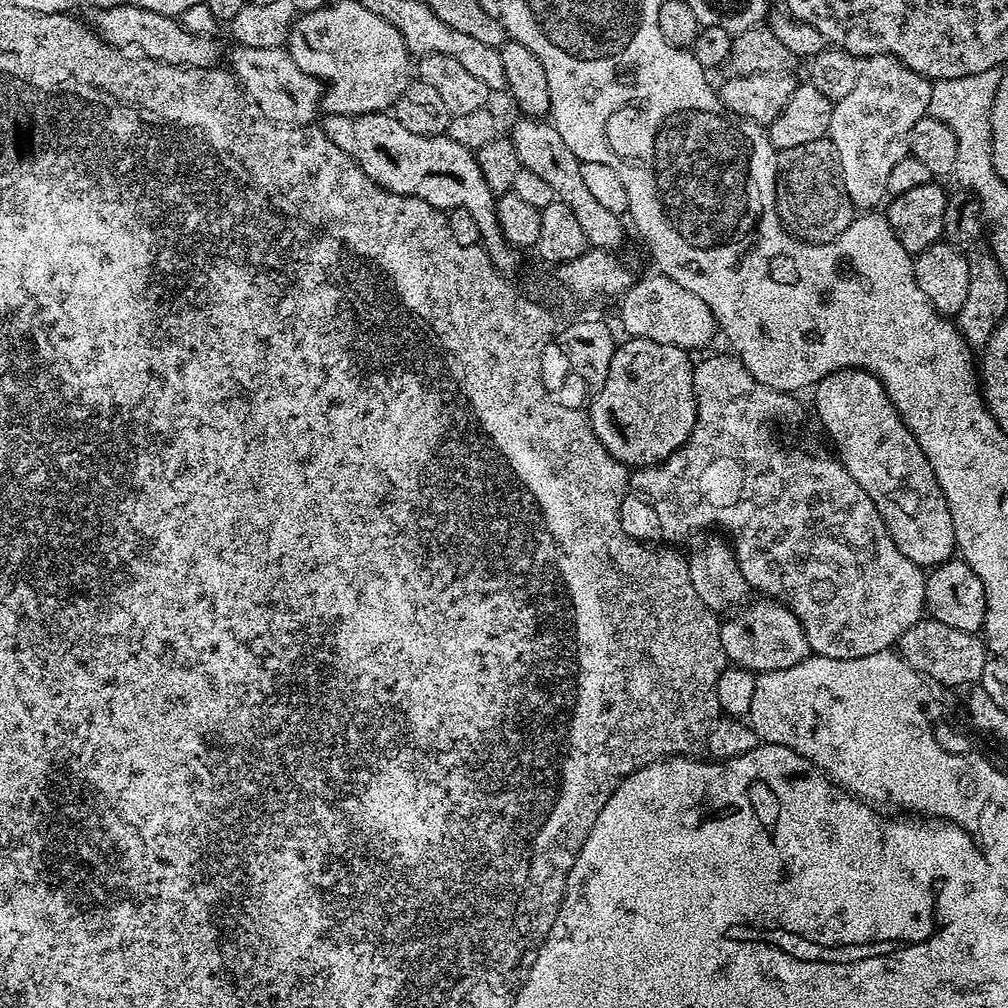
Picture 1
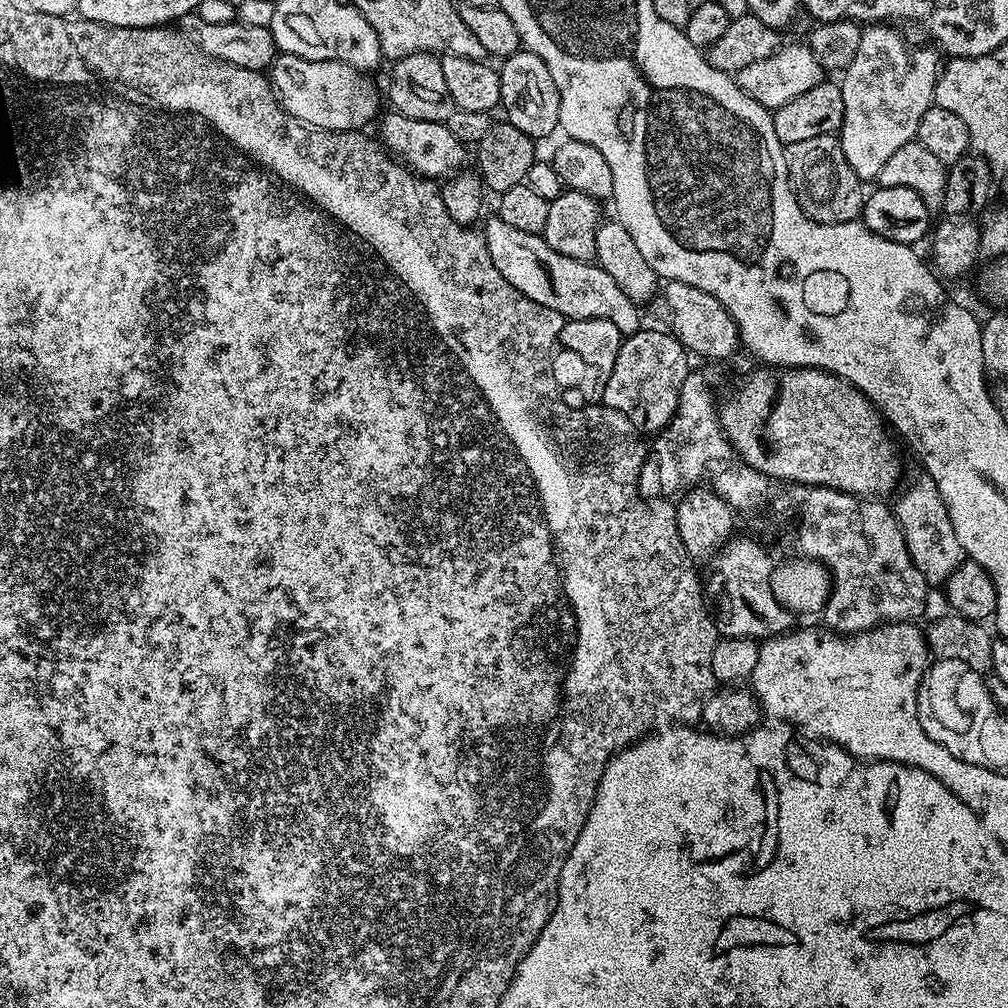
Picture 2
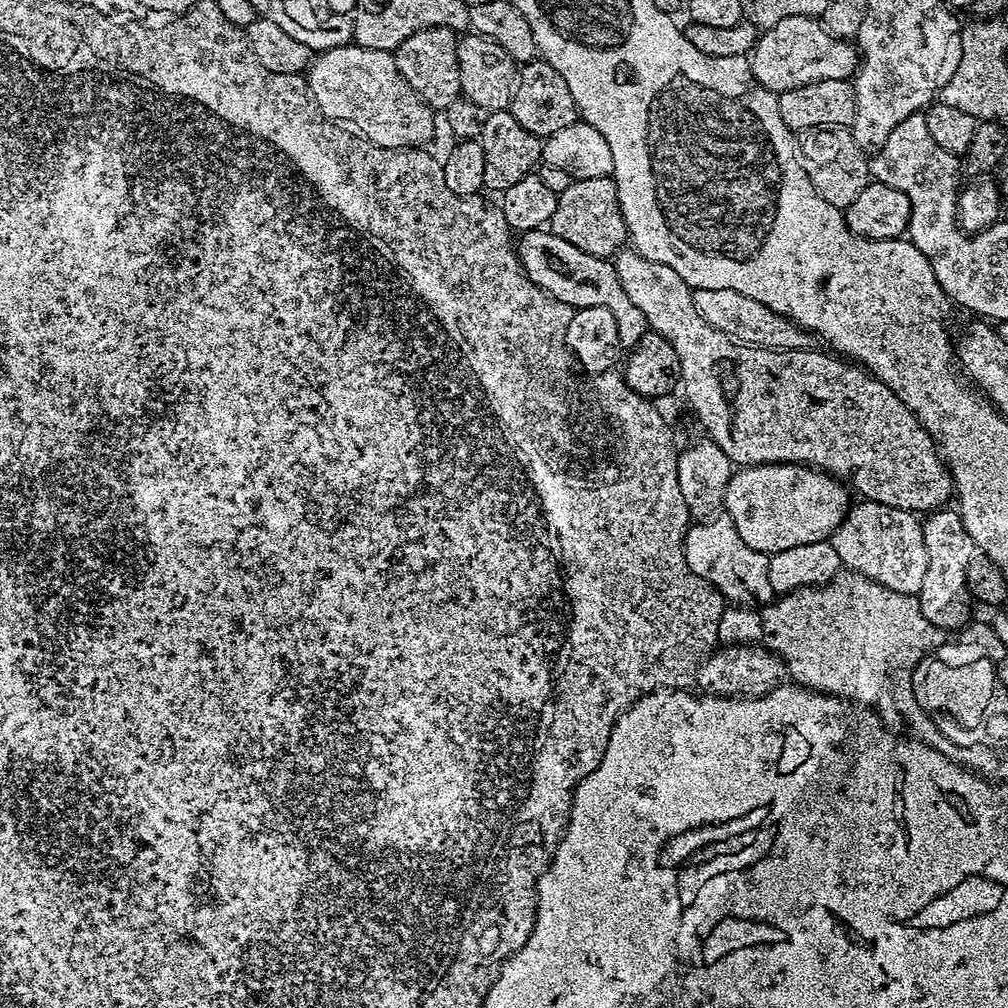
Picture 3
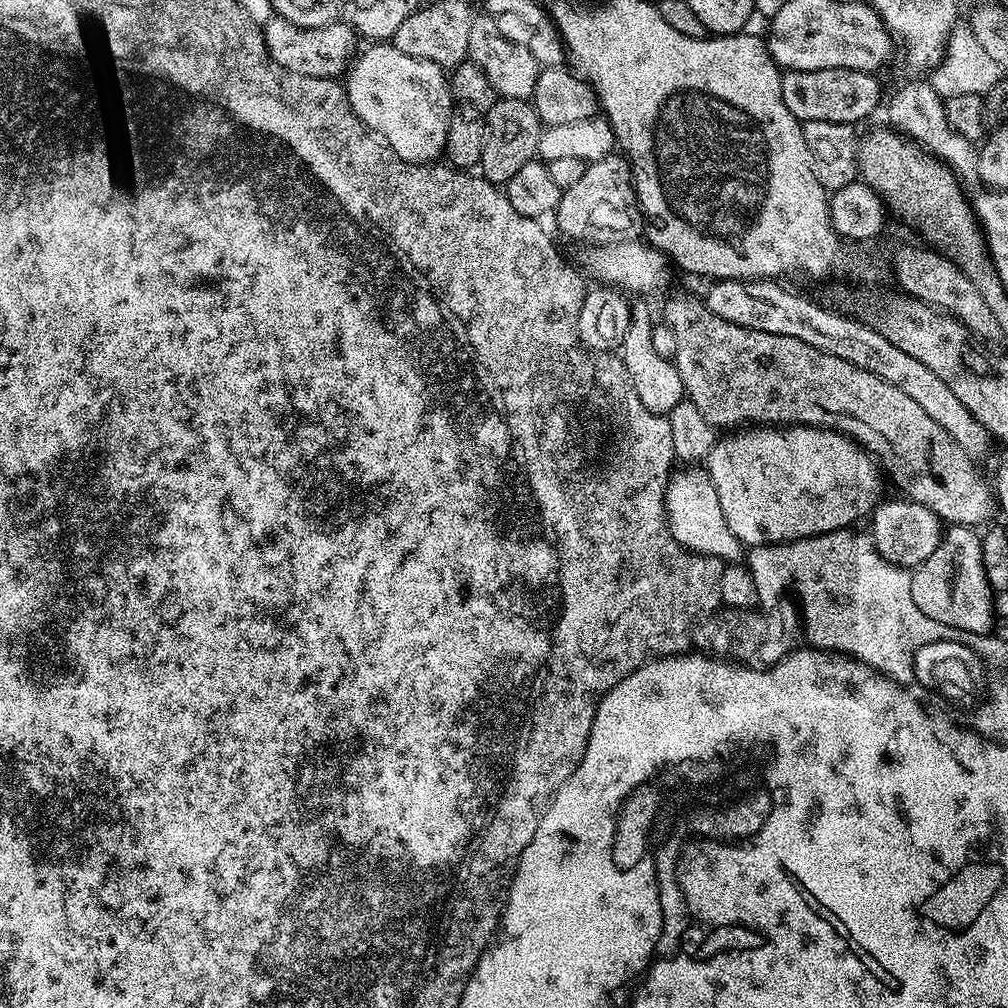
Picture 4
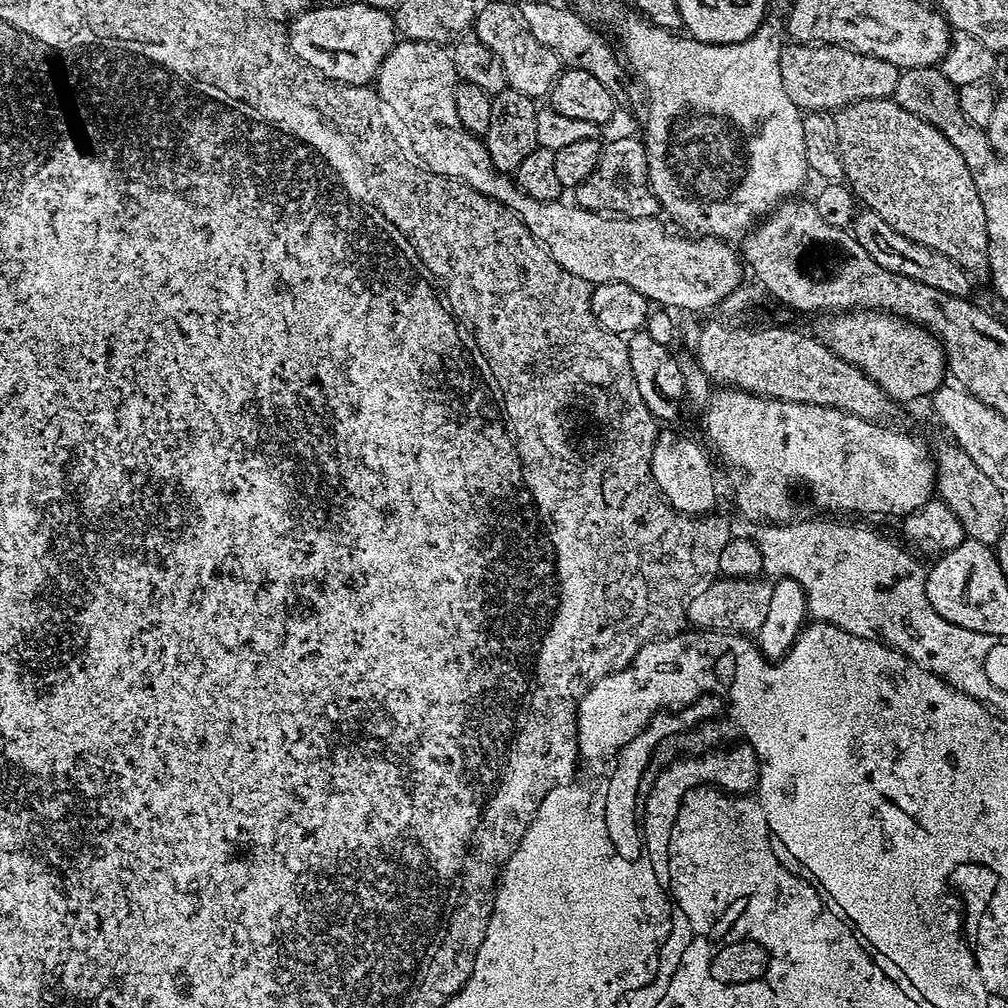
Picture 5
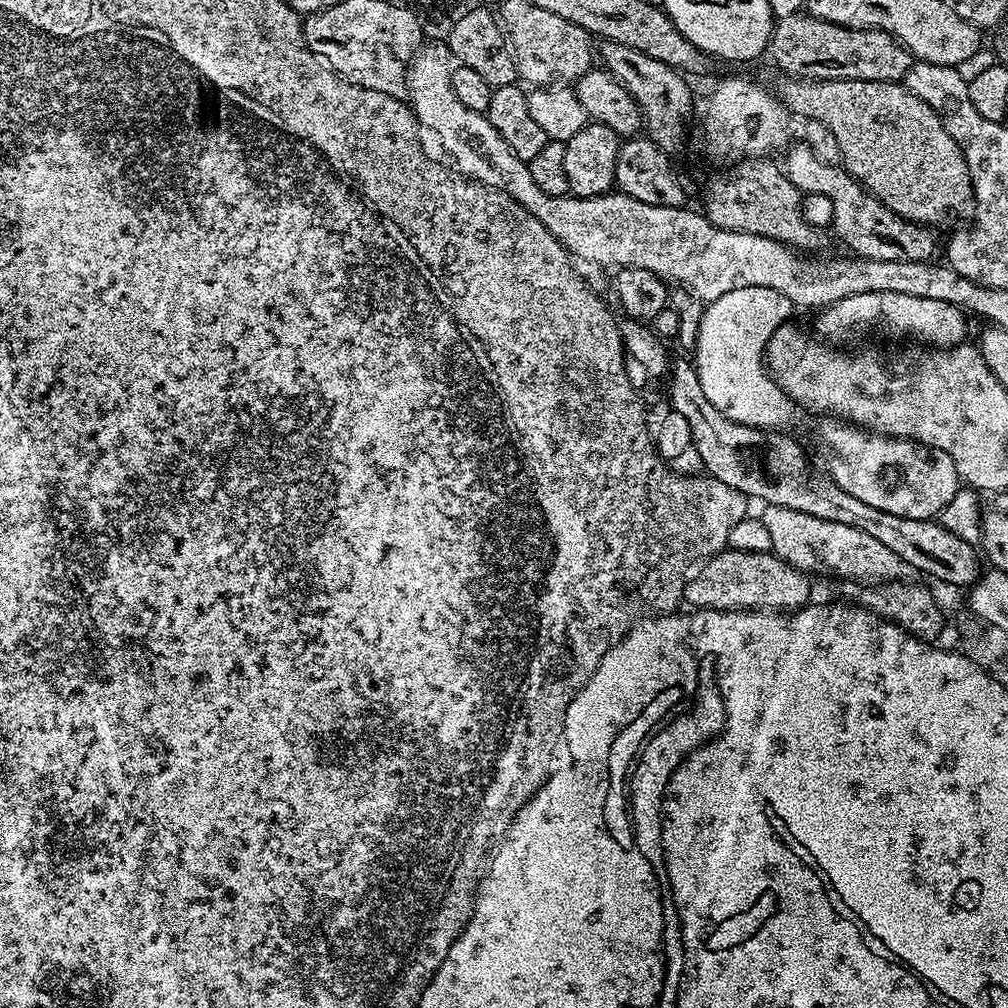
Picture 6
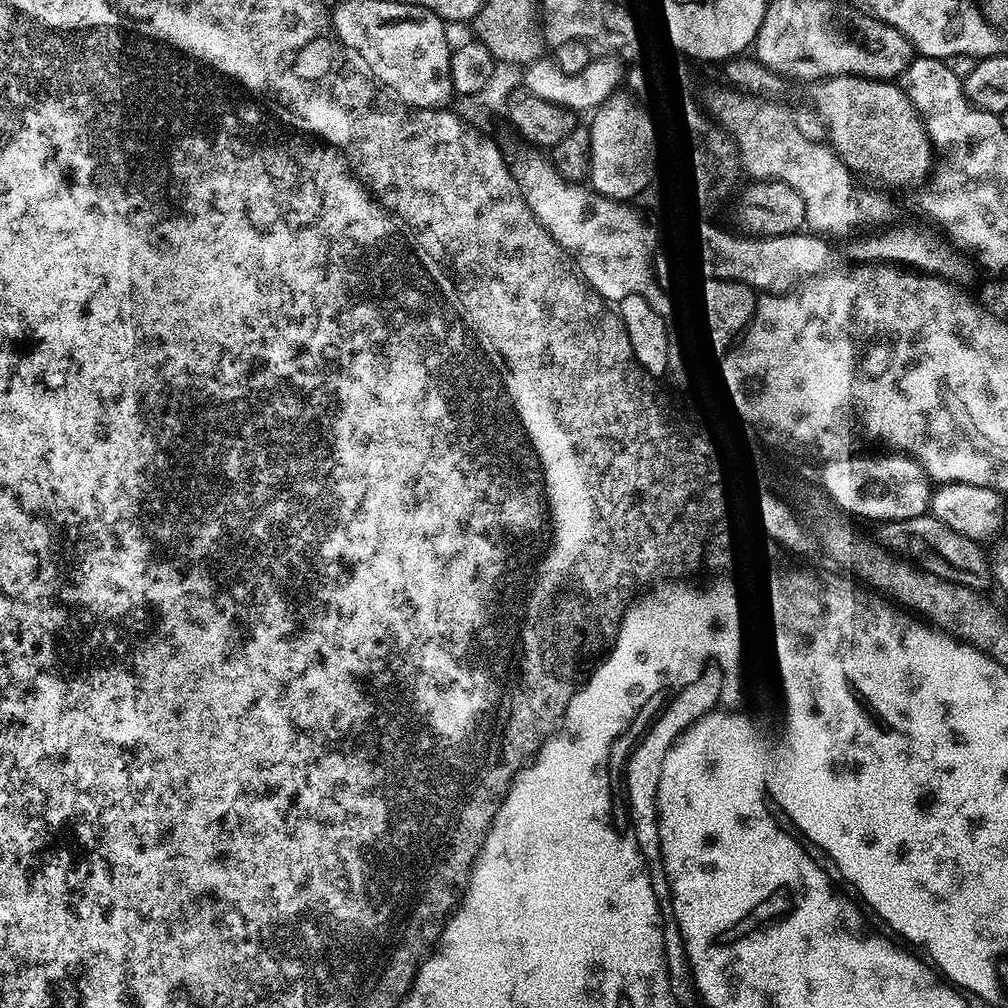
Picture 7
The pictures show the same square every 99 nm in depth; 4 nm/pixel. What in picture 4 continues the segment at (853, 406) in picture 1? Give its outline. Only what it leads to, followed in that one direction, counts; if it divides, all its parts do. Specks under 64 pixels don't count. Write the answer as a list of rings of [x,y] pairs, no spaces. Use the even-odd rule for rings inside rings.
[[[961,524],[949,527],[933,556],[911,573],[911,593],[918,610],[953,633],[969,632],[972,636],[980,636],[992,628],[994,591],[983,569],[981,539],[981,533],[975,528]]]

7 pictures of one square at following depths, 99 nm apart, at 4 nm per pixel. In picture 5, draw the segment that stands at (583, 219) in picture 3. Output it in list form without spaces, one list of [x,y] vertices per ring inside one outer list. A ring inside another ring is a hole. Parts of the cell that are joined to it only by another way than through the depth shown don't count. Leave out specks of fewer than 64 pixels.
[[[620,136],[603,145],[600,160],[590,175],[574,189],[575,203],[591,212],[615,214],[629,220],[656,218],[662,209],[654,190],[648,185],[648,155],[643,139]]]

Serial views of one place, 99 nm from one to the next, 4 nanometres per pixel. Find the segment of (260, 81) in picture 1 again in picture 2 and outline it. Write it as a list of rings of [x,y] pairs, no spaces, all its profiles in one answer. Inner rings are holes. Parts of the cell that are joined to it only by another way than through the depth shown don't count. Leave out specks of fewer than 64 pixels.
[[[287,54],[277,55],[270,69],[270,83],[280,107],[293,120],[310,128],[321,128],[323,132],[364,130],[372,119],[372,123],[377,119],[382,92],[368,79],[357,68],[337,60],[303,60]]]

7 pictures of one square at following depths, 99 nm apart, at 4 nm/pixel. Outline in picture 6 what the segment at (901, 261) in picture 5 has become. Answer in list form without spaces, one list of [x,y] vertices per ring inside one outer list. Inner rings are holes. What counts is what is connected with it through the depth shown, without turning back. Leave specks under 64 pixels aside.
[[[838,166],[835,172],[828,172],[828,176],[832,176],[832,180],[824,180],[824,188],[832,188],[832,192],[828,192],[826,198],[830,198],[834,206],[834,218],[830,228],[831,231],[836,231],[837,238],[852,251],[849,253],[866,260],[885,260],[886,262],[899,260],[928,262],[933,259],[931,256],[936,252],[936,240],[932,237],[931,227],[907,220],[888,209],[878,197],[872,196],[859,181],[848,175],[843,167]]]

